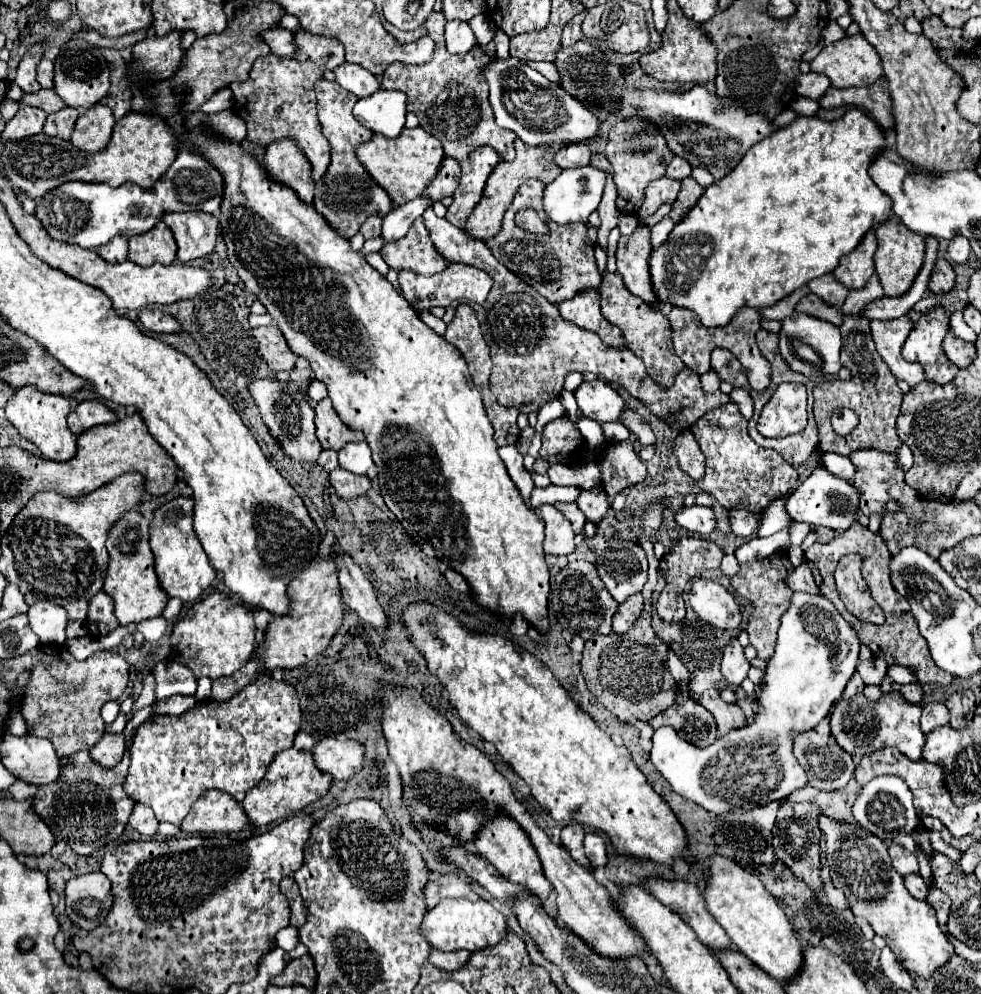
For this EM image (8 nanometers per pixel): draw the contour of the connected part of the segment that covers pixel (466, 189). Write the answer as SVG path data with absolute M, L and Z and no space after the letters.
M490 146L472 150L468 154L468 160L460 162L460 166L462 166L460 186L454 192L454 204L448 208L448 214L446 214L446 218L454 226L464 228L466 218L472 214L474 206L478 204L478 198L482 198L484 184L498 162L500 162L500 156Z

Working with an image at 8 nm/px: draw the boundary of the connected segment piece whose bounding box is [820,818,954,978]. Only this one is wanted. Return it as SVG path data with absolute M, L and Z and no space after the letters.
M820 820L824 832L824 862L830 868L834 886L844 892L854 916L864 918L872 930L886 940L902 966L914 976L930 978L954 954L952 944L936 922L936 912L924 900L916 900L904 888L904 878L894 870L886 844L862 830L862 826L836 820Z

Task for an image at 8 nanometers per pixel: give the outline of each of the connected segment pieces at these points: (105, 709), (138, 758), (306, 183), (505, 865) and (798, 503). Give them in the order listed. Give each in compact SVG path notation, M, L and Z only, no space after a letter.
M114 700L106 702L106 704L102 706L102 720L104 720L104 722L114 722L114 718L118 716L118 710L120 710L118 702L114 702Z
M258 676L246 688L226 702L202 700L196 708L182 716L162 716L152 714L136 732L130 748L130 772L124 784L126 794L140 804L154 810L158 822L180 824L192 804L206 790L228 792L236 802L242 802L246 792L254 788L266 774L270 762L278 752L290 748L296 732L302 724L302 710L294 686L274 680L272 676Z
M292 138L276 140L266 148L264 170L270 176L270 180L292 188L298 194L298 198L302 198L302 202L312 204L314 198L314 180L310 178L312 166L306 160L306 156L298 150L296 142L292 142Z
M498 814L494 820L490 820L486 826L482 826L482 830L478 832L478 838L474 840L474 846L480 856L484 856L502 876L506 876L508 882L526 886L540 900L546 900L550 896L552 884L546 880L546 876L542 872L540 858L538 858L534 846L530 844L526 832L520 830L520 826L514 820L510 820L508 816Z
M814 468L812 476L806 478L786 498L786 512L788 512L792 522L806 522L812 526L826 526L826 528L832 528L836 532L844 532L856 520L858 502L860 502L860 494L852 484L832 476L826 468Z

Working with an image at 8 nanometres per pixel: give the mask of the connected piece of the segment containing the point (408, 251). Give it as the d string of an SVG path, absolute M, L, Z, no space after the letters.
M422 218L414 220L410 232L404 238L382 246L380 254L396 272L412 270L422 276L432 276L446 268L446 260L436 252Z

